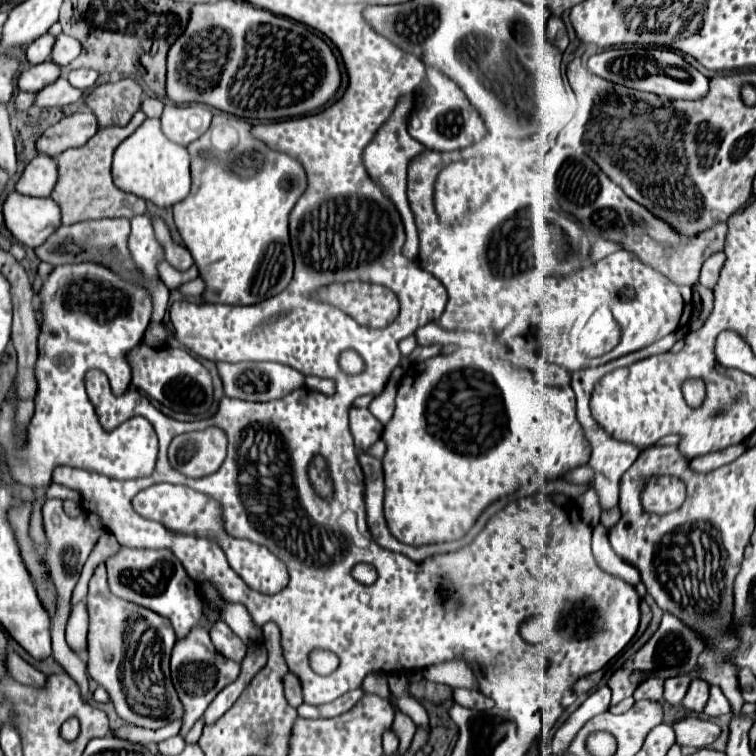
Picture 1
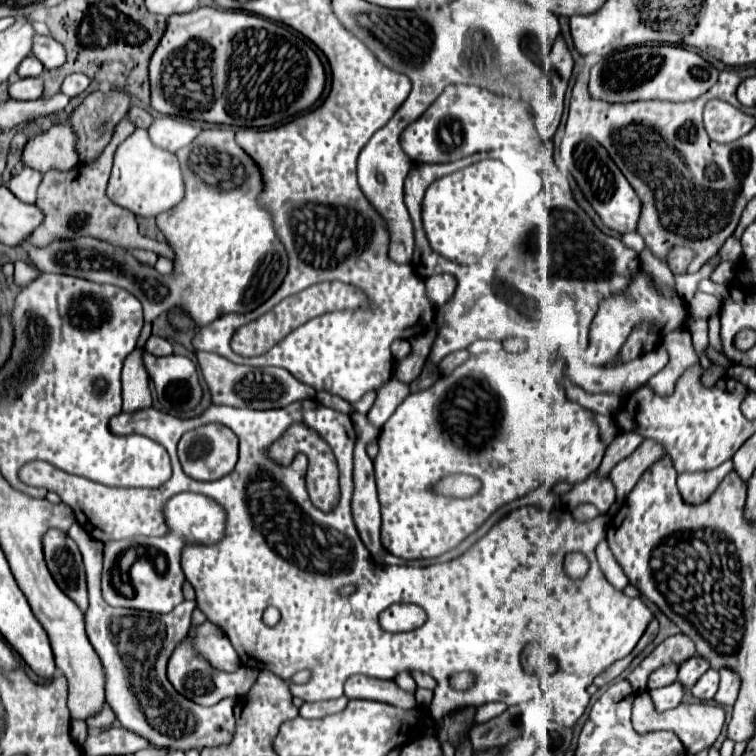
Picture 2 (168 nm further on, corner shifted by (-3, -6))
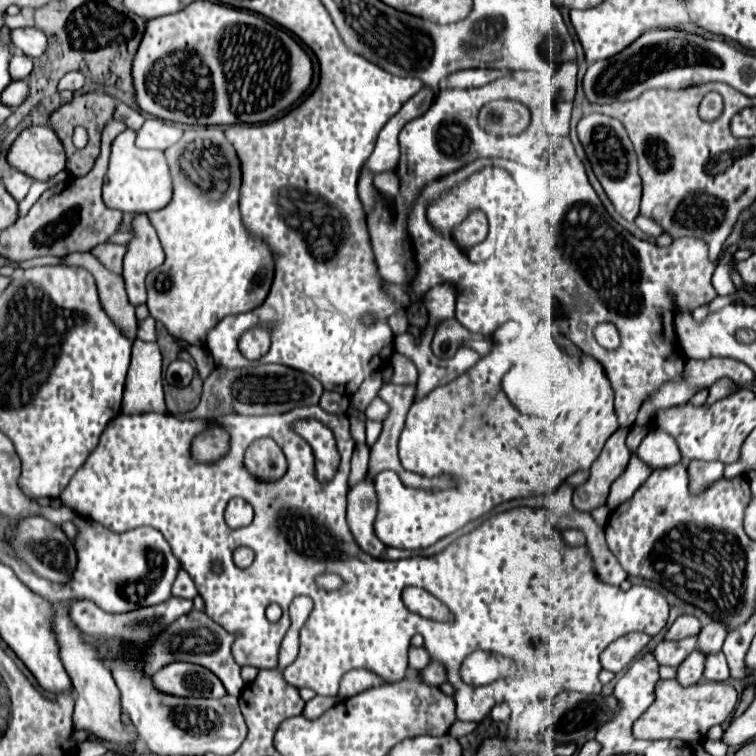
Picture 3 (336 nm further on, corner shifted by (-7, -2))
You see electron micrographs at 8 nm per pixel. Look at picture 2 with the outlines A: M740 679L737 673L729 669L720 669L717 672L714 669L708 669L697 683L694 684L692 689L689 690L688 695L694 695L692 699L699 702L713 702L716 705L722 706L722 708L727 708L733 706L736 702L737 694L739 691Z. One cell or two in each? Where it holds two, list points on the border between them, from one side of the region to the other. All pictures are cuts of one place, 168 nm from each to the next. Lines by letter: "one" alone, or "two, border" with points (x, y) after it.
A: two, border (719, 672), (718, 687), (713, 696), (713, 701)

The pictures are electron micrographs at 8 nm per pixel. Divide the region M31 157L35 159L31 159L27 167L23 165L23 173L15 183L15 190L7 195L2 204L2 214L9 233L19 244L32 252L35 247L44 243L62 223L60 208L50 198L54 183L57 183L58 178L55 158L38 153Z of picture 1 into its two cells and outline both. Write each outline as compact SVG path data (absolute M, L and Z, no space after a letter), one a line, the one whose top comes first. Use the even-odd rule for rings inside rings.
M38 153L31 157L35 159L31 159L27 167L23 165L23 173L15 183L14 191L29 197L50 197L58 178L55 158Z
M11 191L2 208L5 227L31 252L62 224L60 208L50 197L29 197Z

